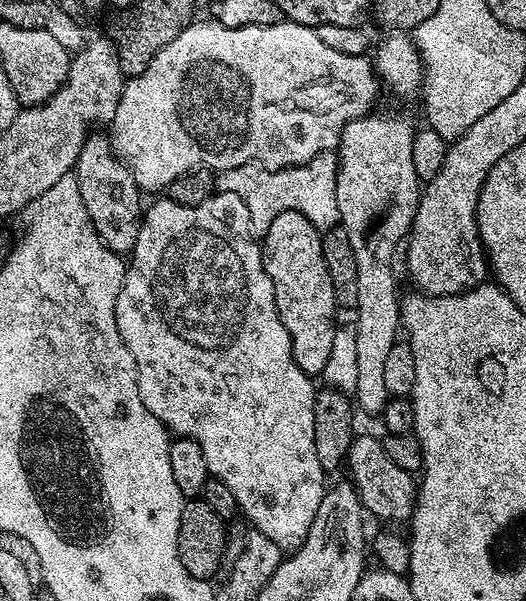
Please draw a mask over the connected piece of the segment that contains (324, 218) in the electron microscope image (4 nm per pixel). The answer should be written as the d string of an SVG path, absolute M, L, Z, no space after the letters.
M321 151L312 161L299 167L281 169L259 169L254 165L233 167L221 172L216 179L218 191L236 193L250 214L250 225L255 232L265 232L266 226L280 213L299 211L319 232L325 233L339 226L338 205L336 203L336 177L338 176L338 156L334 151Z

